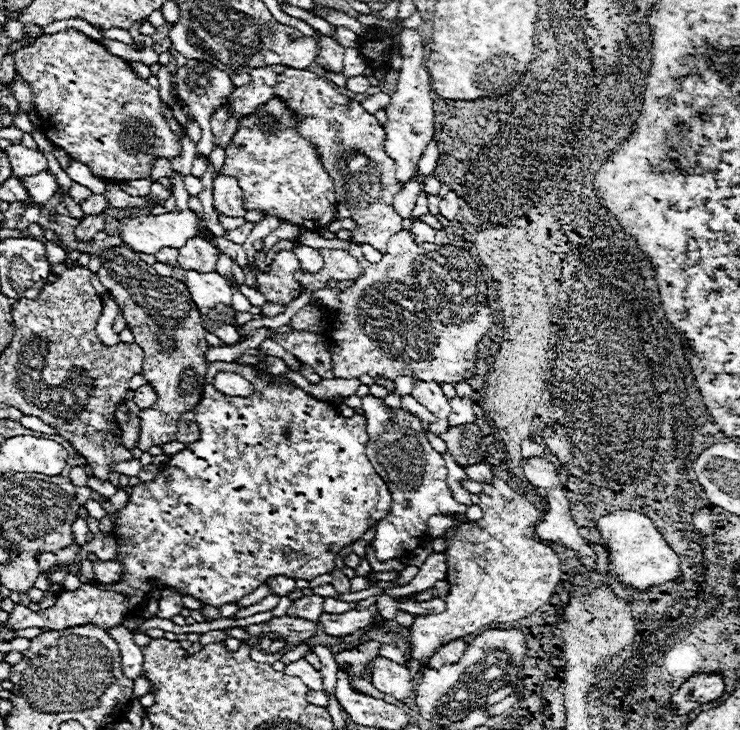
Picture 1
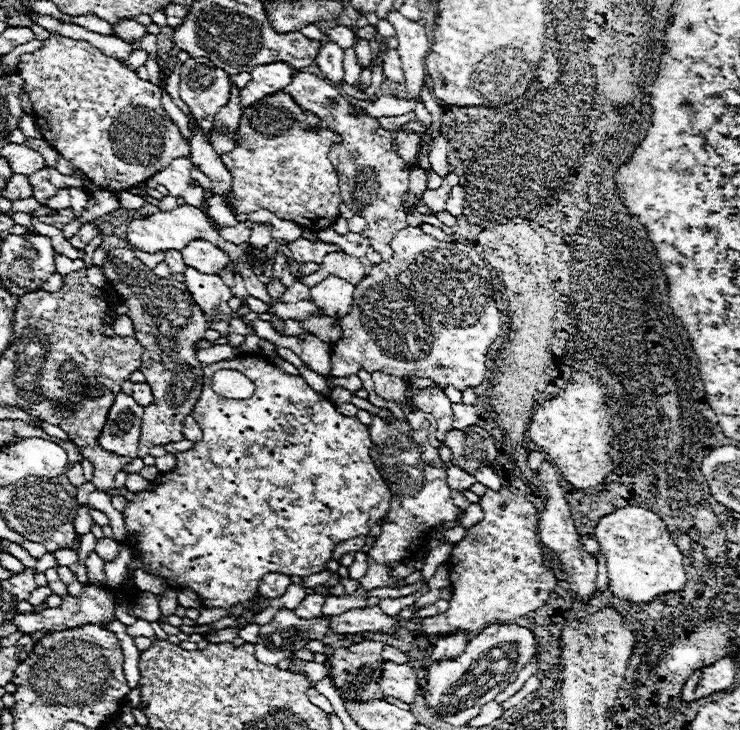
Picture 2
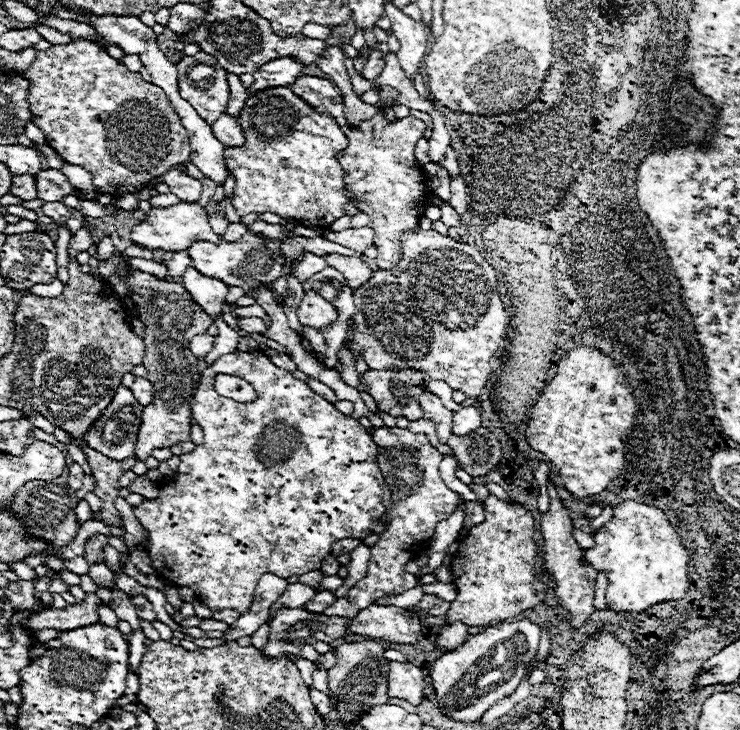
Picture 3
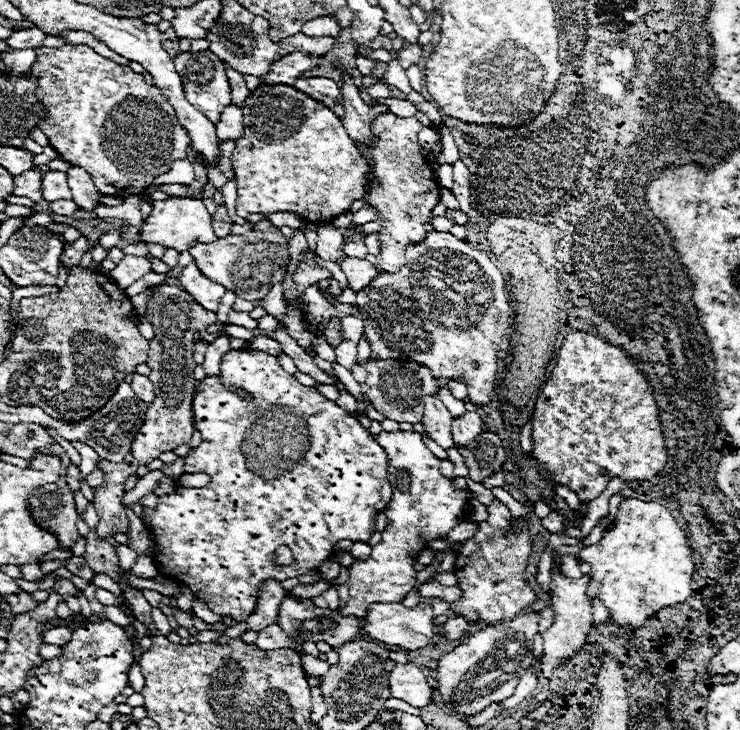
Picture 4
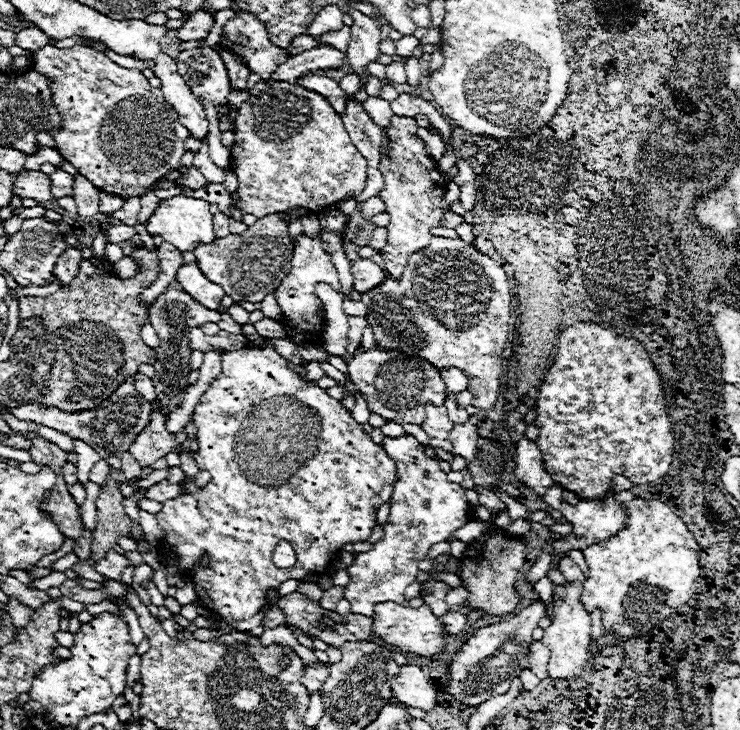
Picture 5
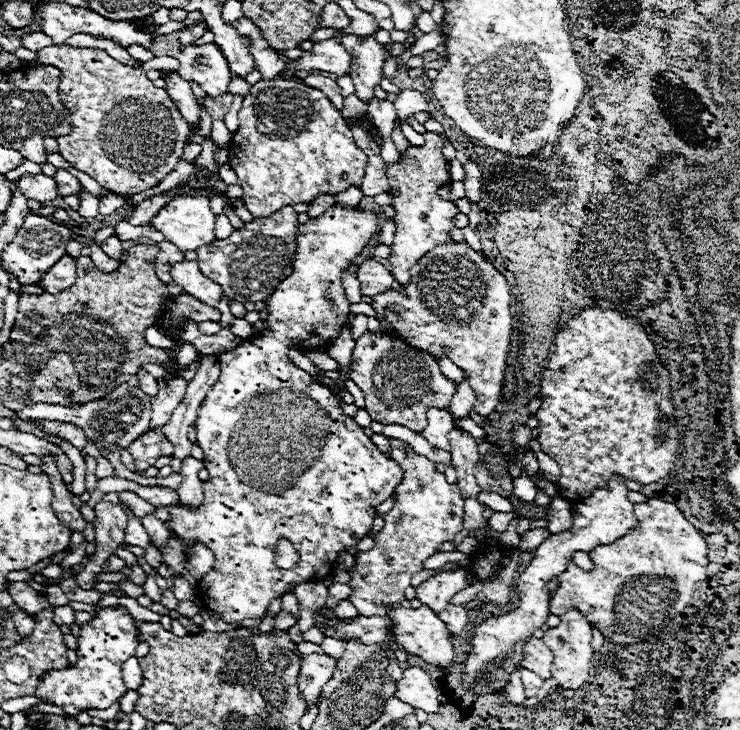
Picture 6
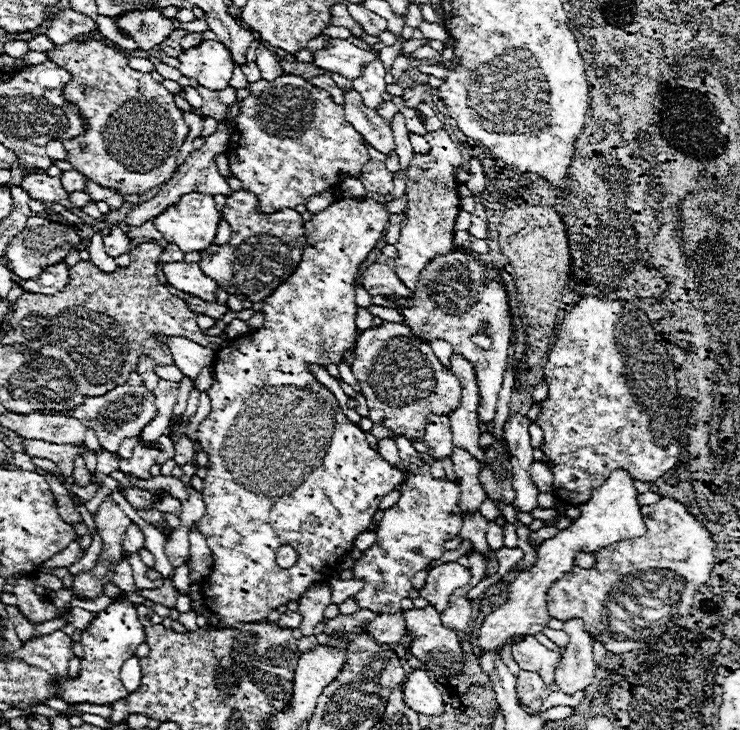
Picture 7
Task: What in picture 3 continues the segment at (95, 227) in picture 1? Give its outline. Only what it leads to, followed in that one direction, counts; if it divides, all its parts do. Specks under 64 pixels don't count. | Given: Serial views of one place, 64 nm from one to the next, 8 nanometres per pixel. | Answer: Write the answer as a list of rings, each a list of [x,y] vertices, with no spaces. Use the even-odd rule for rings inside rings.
[[[80,228],[80,230],[72,236],[68,250],[70,250],[72,254],[84,252],[84,250],[88,250],[88,248],[90,248],[90,244],[92,244],[92,242],[94,242],[94,240],[92,240],[92,234],[90,234],[86,228]]]

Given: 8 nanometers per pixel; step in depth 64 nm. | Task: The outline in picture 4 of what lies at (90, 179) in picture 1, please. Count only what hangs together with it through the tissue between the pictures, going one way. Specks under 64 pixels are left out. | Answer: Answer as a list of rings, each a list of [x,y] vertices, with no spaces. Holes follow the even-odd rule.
[[[58,170],[42,172],[42,196],[48,202],[70,200],[72,198],[72,192],[68,188],[66,174],[64,172],[58,172]]]

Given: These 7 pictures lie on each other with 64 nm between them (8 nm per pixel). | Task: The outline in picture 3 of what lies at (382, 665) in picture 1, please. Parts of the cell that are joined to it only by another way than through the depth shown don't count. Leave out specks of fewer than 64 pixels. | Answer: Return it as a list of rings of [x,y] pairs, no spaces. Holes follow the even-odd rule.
[[[390,662],[388,672],[388,696],[400,698],[410,704],[420,704],[422,698],[426,698],[424,692],[424,674],[420,668],[416,668],[410,662]]]

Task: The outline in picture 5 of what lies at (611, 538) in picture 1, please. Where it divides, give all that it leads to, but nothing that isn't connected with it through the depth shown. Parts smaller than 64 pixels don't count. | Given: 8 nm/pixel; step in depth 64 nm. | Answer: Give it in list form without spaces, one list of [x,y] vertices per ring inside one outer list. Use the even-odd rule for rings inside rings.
[[[634,498],[624,506],[628,518],[634,520],[628,520],[616,536],[582,550],[590,568],[586,578],[569,556],[561,559],[559,571],[568,583],[584,582],[580,600],[588,610],[604,610],[604,628],[612,628],[610,632],[630,638],[646,634],[656,620],[668,614],[668,608],[674,608],[680,602],[686,604],[686,588],[692,588],[700,570],[692,532],[666,504],[660,500]]]

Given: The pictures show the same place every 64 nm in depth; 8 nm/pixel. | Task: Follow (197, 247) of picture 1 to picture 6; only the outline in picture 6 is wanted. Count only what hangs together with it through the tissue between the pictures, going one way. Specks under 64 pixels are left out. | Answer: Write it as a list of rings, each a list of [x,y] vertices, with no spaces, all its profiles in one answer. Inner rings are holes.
[[[282,208],[268,218],[254,218],[250,224],[244,224],[242,230],[234,230],[232,236],[226,240],[214,240],[214,244],[202,246],[196,250],[198,254],[198,266],[204,276],[214,280],[216,284],[222,286],[224,296],[230,300],[238,300],[242,304],[246,302],[264,302],[276,288],[278,284],[292,274],[292,264],[294,264],[294,254],[296,254],[296,212],[294,208]]]

